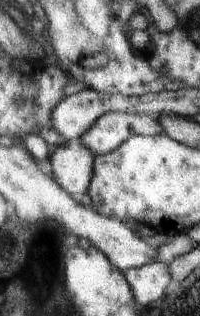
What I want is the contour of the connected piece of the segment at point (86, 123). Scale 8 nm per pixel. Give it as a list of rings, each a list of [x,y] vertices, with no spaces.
[[[81,90],[59,104],[51,114],[51,128],[59,132],[65,140],[79,138],[85,130],[89,131],[97,123],[97,118],[111,110],[126,108],[126,99],[121,95],[99,94],[95,90]]]

